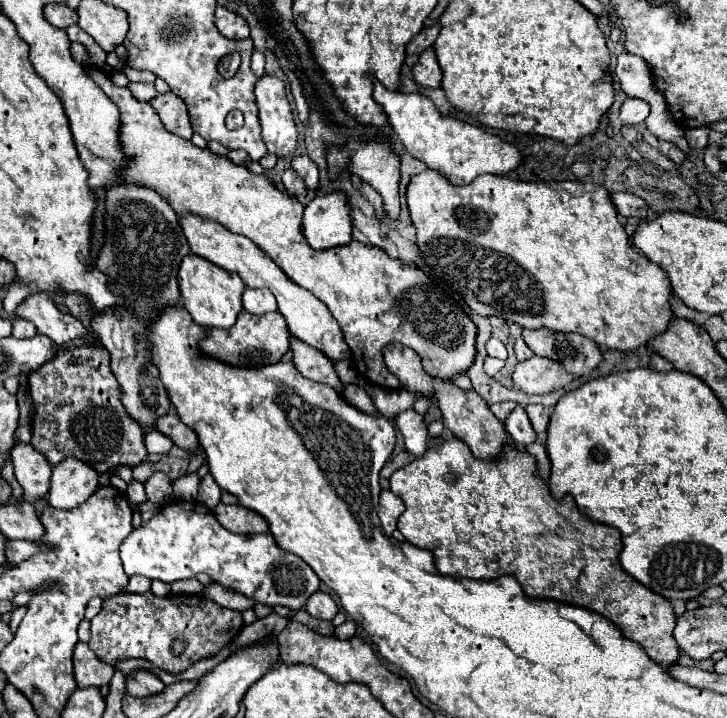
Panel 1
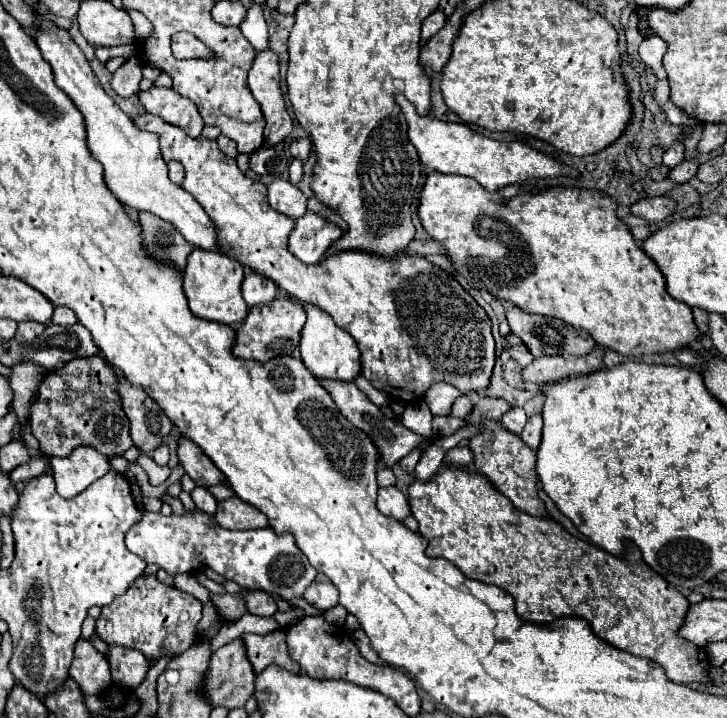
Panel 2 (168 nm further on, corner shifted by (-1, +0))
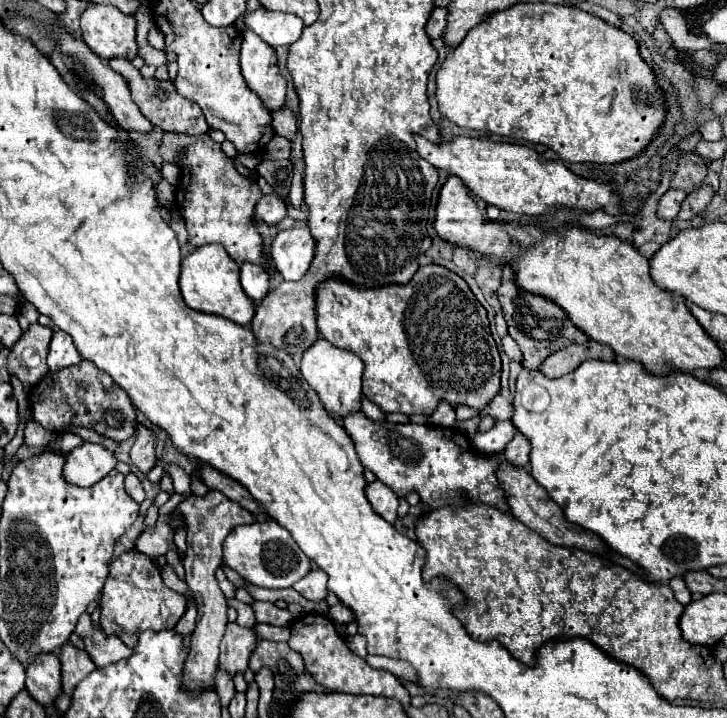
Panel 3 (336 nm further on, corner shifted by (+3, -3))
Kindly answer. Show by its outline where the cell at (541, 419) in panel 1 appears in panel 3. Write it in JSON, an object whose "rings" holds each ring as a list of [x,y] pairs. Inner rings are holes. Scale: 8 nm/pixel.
{"rings":[[[516,433],[514,439],[508,443],[508,447],[504,449],[504,459],[514,465],[514,467],[526,467],[528,459],[530,459],[530,445],[524,439],[524,435]]]}

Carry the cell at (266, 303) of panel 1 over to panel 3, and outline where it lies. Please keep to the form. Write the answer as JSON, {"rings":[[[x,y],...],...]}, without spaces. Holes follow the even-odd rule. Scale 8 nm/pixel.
{"rings":[[[244,261],[240,265],[240,283],[244,293],[248,293],[248,297],[256,303],[268,293],[268,273],[260,265]]]}

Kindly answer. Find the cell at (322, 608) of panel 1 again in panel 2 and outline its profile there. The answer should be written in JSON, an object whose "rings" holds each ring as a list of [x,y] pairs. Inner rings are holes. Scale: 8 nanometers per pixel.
{"rings":[[[312,582],[304,592],[304,600],[310,606],[326,612],[338,604],[338,590],[332,582]]]}

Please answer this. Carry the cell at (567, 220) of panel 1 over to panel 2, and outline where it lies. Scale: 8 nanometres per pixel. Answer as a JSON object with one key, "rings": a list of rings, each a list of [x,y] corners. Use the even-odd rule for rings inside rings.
{"rings":[[[428,174],[426,184],[420,192],[420,206],[418,206],[418,218],[424,226],[424,230],[446,248],[446,256],[452,262],[452,268],[458,276],[464,276],[468,280],[468,284],[476,290],[486,290],[490,292],[494,298],[498,300],[508,300],[510,304],[514,304],[516,308],[530,312],[530,314],[540,314],[540,316],[550,316],[550,318],[558,318],[562,322],[566,322],[568,326],[574,328],[582,328],[586,332],[590,332],[590,336],[596,340],[598,346],[606,346],[614,352],[620,352],[624,356],[642,356],[642,354],[656,354],[656,352],[664,352],[664,350],[676,350],[682,346],[690,346],[694,340],[700,338],[700,330],[694,324],[692,318],[692,310],[684,304],[684,302],[676,302],[668,290],[666,290],[666,278],[660,272],[660,268],[656,266],[654,260],[650,260],[642,248],[636,246],[628,226],[616,216],[618,210],[618,202],[602,192],[596,190],[586,190],[586,188],[564,188],[564,186],[556,186],[556,188],[546,188],[540,192],[518,192],[512,200],[504,202],[498,192],[488,192],[486,188],[482,188],[480,184],[476,184],[476,180],[472,178],[460,178],[460,176],[448,176],[448,174]]]}

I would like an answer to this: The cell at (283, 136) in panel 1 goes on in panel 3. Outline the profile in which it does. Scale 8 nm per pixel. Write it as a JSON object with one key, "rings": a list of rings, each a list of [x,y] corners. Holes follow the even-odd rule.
{"rings":[[[252,29],[242,33],[242,75],[250,89],[262,97],[270,111],[284,105],[286,79],[280,75],[276,51],[264,43]]]}

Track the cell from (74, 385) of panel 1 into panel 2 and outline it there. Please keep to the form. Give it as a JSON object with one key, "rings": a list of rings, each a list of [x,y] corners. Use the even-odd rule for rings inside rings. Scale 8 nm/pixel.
{"rings":[[[102,356],[74,358],[62,370],[48,372],[30,408],[30,426],[40,442],[40,452],[50,458],[64,458],[82,444],[112,458],[132,448],[130,422],[122,410],[116,384],[116,374]]]}

